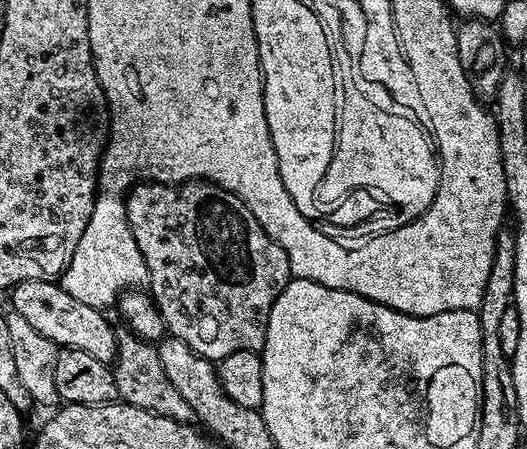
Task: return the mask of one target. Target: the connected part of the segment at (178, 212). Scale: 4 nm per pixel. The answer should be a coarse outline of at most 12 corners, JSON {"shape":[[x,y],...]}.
{"shape":[[201,178],[127,191],[166,333],[216,364],[262,351],[293,275]]}

